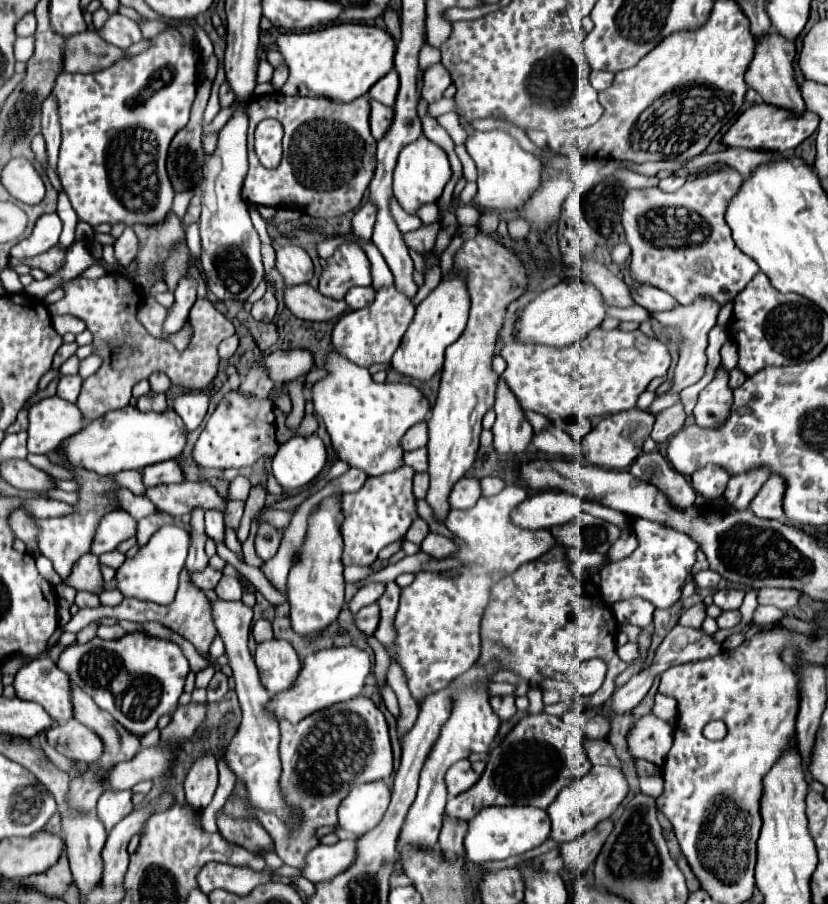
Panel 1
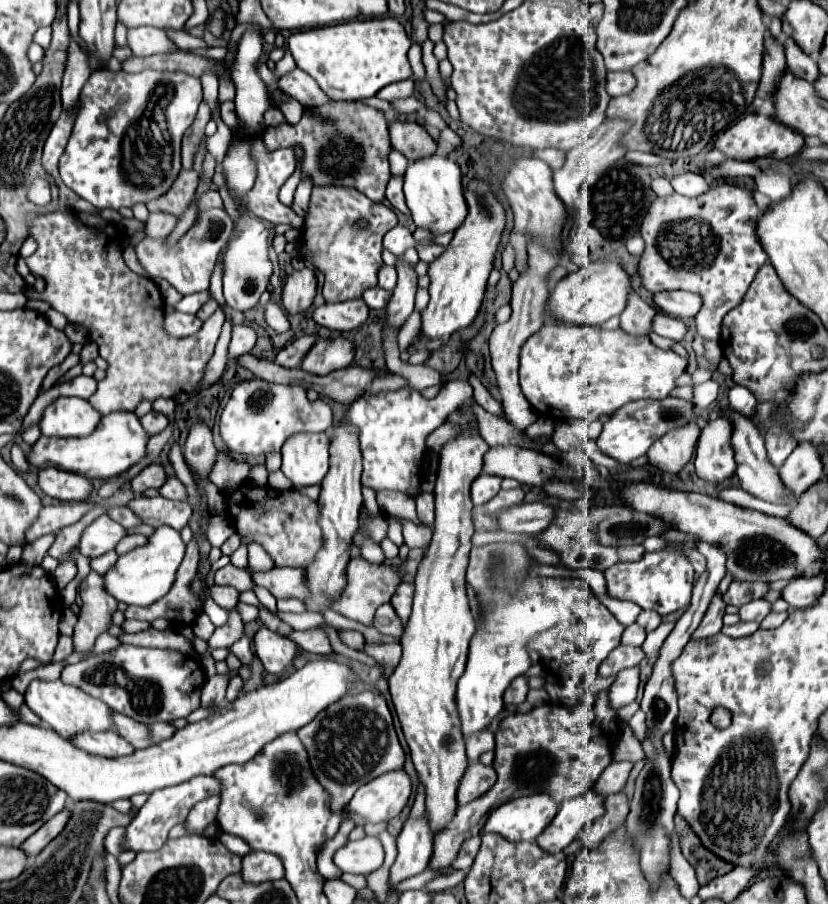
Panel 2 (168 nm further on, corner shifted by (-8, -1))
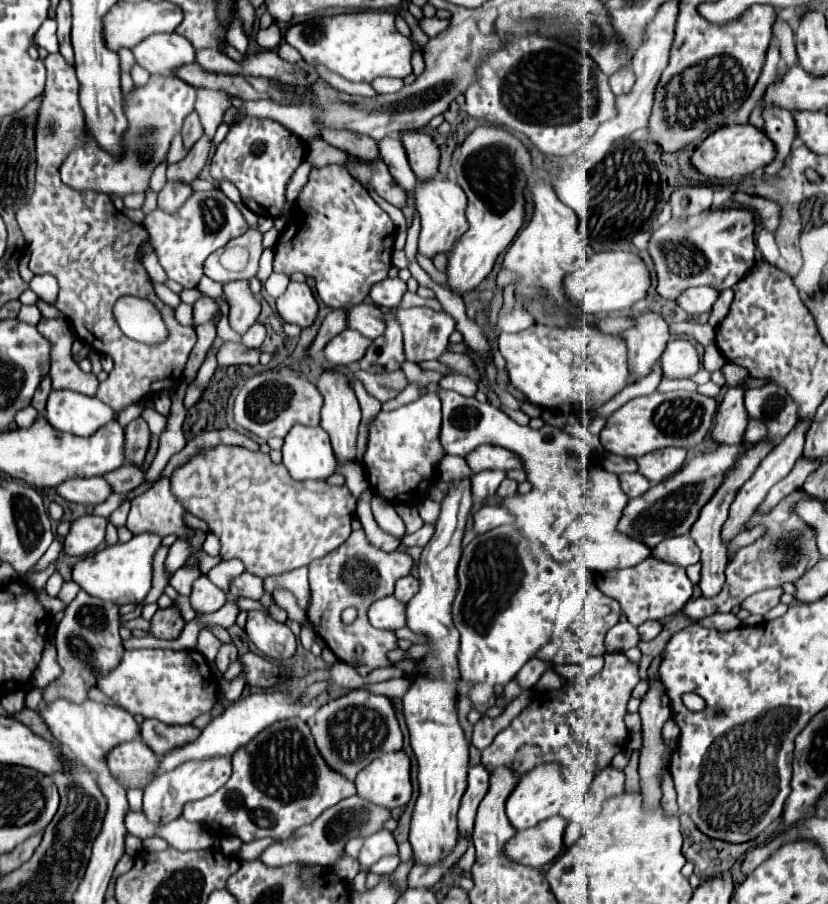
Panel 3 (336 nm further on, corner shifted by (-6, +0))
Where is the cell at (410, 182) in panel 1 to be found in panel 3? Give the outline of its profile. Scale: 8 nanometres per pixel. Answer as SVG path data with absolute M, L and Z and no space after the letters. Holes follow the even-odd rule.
M433 177L427 181L421 181L413 191L415 207L421 217L421 235L419 235L419 253L433 257L435 253L449 253L449 247L453 247L453 239L457 235L465 233L467 219L465 219L465 207L467 197L461 191L461 187L453 179Z

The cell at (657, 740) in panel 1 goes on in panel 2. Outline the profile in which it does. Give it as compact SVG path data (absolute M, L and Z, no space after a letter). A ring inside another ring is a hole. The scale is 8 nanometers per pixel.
M641 710L633 714L633 718L629 720L629 726L633 728L633 732L635 732L635 736L637 736L639 740L645 738L645 734L647 734L647 728L645 728L645 714L643 714Z

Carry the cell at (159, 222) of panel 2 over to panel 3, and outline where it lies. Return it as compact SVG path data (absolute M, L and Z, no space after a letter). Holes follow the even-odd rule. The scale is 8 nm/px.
M165 183L165 187L157 195L157 207L169 215L177 213L179 207L189 199L193 189L183 183Z

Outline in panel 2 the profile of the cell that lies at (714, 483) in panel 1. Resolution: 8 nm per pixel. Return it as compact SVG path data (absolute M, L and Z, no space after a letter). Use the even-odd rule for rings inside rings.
M719 416L711 420L699 436L695 468L699 478L709 482L723 482L735 474L735 452L731 448L731 418Z

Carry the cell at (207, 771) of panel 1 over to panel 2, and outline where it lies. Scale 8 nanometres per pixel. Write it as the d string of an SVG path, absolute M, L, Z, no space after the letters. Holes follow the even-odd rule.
M211 796L207 800L197 802L183 822L187 834L189 836L203 836L203 832L215 822L217 808L219 808L219 796Z

